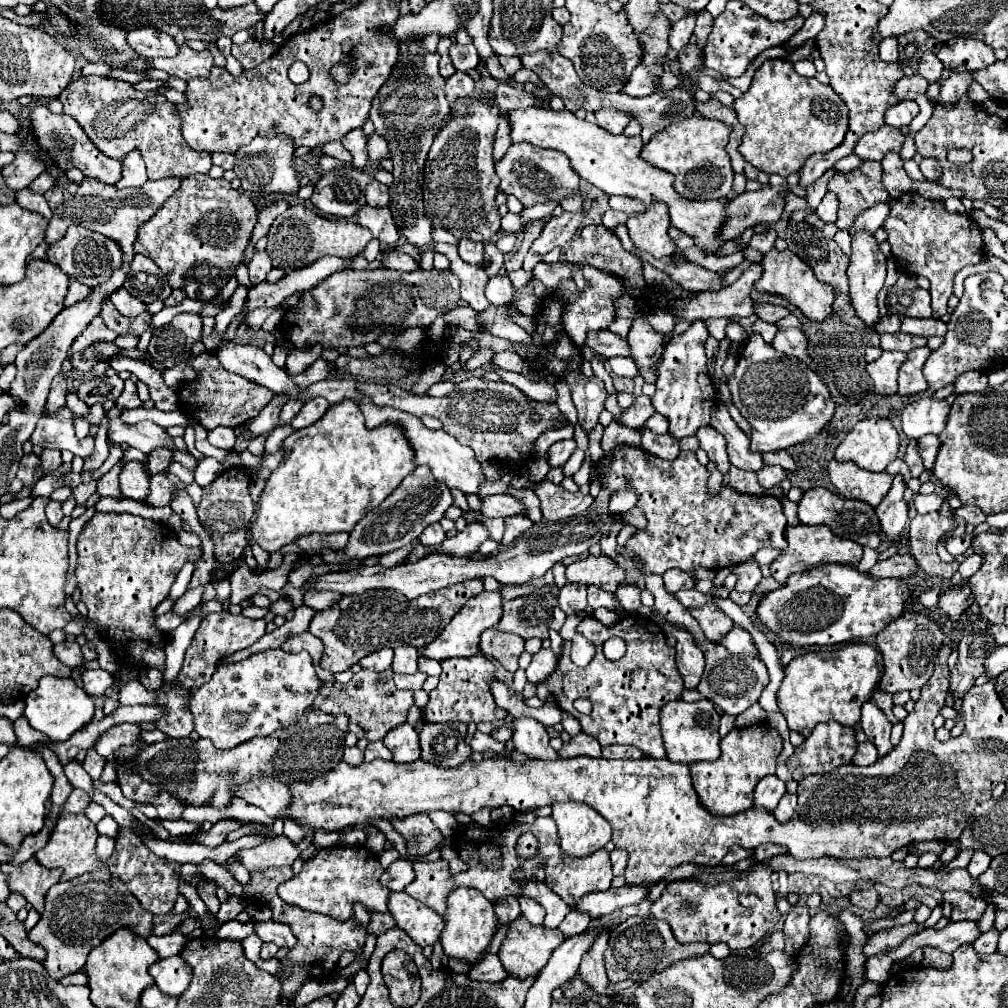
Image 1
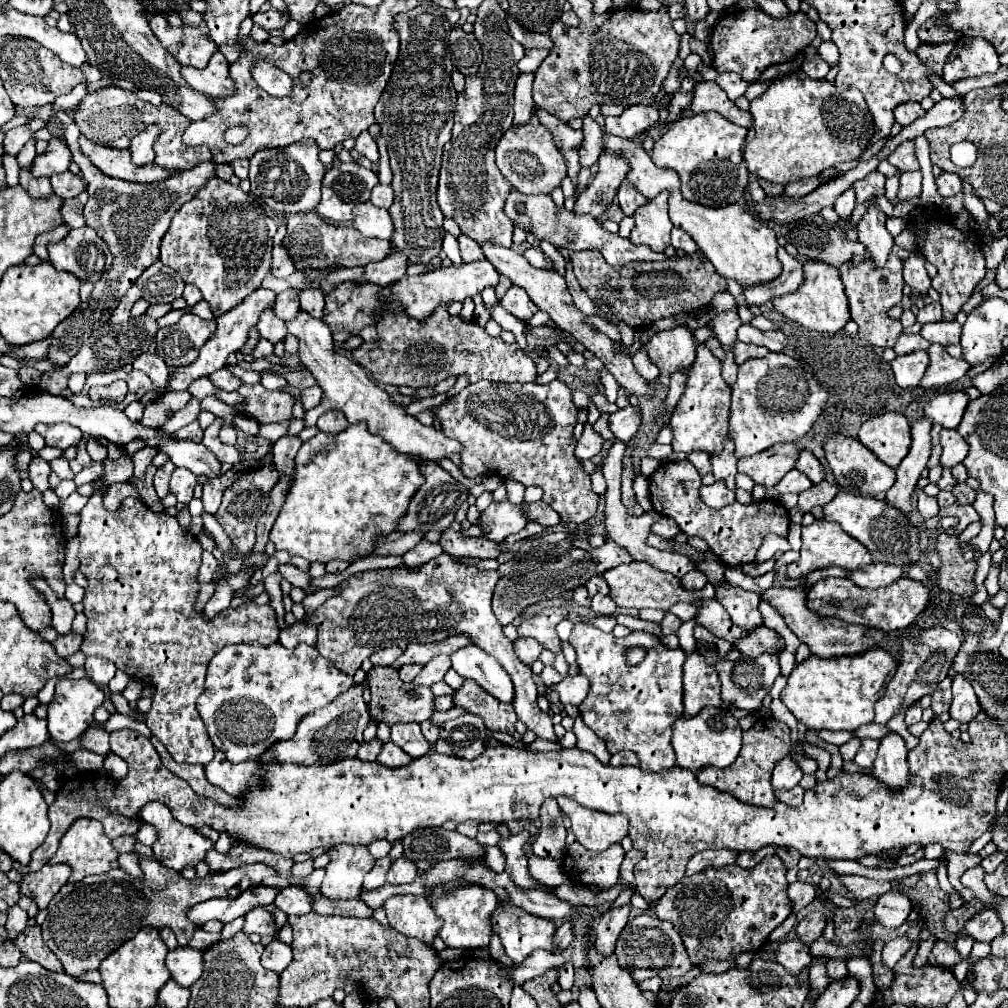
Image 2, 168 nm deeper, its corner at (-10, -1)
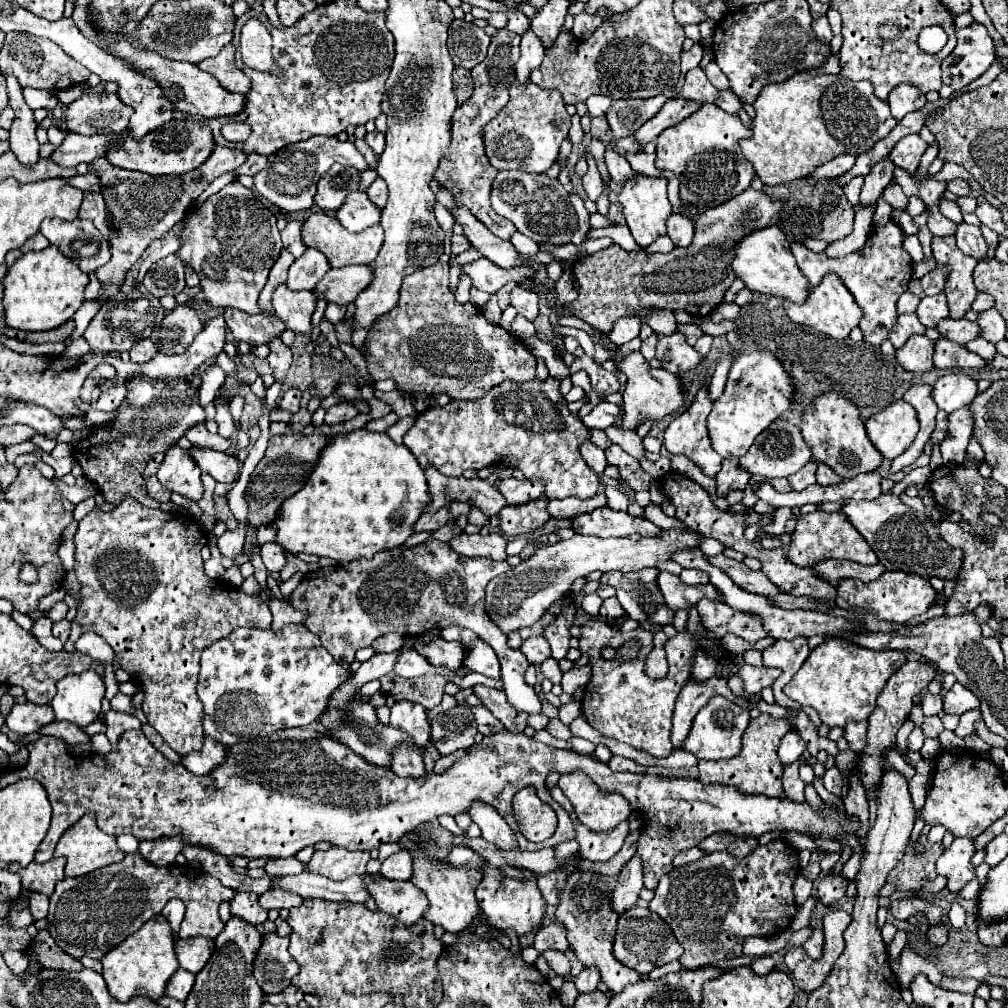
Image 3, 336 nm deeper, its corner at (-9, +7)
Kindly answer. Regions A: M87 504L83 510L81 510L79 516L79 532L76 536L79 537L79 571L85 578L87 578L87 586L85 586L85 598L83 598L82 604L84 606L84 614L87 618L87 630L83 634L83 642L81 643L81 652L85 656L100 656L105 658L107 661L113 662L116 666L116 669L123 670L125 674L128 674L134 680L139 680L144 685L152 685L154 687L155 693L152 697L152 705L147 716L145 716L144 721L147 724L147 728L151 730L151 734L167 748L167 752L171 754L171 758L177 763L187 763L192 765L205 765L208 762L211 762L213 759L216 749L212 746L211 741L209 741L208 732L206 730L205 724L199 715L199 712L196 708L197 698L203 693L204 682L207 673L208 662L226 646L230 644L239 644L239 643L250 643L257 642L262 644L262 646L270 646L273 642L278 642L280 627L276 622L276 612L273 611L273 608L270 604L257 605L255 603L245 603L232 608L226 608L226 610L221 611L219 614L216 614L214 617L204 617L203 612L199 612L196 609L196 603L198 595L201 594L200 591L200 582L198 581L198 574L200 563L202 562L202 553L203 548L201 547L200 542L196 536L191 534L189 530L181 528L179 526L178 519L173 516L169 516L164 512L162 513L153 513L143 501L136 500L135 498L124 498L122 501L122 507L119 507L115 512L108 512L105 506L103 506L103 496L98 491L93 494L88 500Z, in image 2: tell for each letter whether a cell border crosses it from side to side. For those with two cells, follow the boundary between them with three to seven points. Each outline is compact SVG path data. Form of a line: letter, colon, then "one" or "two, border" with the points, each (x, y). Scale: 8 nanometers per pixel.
A: one

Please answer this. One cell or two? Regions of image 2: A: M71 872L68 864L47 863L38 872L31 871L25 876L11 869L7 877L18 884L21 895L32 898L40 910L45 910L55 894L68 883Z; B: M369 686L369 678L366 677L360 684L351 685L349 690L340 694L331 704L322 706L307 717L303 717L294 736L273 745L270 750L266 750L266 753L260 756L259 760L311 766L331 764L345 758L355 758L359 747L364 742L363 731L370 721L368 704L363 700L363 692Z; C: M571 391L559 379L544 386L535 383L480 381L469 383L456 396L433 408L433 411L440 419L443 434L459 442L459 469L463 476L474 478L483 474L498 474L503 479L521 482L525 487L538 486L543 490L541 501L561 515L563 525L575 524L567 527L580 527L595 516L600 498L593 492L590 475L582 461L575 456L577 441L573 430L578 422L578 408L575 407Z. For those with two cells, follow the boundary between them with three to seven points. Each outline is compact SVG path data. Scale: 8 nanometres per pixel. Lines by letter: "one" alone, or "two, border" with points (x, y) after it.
A: one
B: one
C: one

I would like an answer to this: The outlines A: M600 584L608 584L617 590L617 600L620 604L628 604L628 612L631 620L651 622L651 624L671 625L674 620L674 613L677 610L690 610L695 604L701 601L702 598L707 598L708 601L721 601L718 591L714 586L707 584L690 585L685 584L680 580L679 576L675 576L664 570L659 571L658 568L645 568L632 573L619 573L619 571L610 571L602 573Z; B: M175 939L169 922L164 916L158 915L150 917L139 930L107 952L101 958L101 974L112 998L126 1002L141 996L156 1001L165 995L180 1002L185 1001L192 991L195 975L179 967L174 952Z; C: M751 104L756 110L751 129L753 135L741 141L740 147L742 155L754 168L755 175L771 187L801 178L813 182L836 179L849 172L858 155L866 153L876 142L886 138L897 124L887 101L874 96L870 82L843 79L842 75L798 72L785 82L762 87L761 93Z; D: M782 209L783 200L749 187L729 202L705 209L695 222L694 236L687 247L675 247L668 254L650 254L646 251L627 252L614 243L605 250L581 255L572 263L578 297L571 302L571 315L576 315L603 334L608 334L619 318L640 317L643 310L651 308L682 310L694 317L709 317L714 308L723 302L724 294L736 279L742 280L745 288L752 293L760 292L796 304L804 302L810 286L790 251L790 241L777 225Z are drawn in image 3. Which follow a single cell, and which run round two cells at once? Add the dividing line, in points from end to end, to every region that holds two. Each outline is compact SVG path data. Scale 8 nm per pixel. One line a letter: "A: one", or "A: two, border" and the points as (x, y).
A: two, border (659, 571), (655, 578), (657, 588), (663, 601), (675, 610)
B: two, border (178, 966), (165, 984), (165, 994)
C: two, border (857, 156), (848, 153), (836, 155), (818, 165), (806, 179)
D: two, border (776, 225), (770, 224), (759, 229), (753, 229), (732, 245), (730, 266), (736, 278)

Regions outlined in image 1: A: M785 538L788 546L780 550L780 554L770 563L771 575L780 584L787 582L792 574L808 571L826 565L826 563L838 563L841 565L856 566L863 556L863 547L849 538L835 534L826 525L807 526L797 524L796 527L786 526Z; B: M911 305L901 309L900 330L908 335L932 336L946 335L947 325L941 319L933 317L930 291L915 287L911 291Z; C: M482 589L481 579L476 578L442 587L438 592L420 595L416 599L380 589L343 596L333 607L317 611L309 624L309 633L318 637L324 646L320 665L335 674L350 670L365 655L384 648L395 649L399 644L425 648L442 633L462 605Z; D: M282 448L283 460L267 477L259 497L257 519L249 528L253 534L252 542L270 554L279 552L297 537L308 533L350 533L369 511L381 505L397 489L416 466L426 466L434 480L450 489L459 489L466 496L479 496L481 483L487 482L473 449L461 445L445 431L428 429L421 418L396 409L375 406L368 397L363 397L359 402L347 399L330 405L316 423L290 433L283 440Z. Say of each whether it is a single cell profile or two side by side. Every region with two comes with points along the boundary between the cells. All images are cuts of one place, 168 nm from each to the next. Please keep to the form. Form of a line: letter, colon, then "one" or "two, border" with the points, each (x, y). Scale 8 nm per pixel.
A: one
B: two, border (903, 315), (913, 317), (932, 316)
C: one
D: two, border (358, 402), (364, 423), (369, 428), (386, 421), (399, 425), (414, 450), (416, 465)

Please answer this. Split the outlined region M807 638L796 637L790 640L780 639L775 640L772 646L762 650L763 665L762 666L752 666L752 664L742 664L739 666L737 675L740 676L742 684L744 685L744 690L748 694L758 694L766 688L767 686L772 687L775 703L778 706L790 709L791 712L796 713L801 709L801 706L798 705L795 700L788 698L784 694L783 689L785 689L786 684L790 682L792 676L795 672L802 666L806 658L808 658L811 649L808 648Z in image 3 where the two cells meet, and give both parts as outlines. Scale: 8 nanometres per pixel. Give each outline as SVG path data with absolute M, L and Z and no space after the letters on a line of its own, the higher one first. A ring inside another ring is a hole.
M796 637L790 640L775 640L772 646L761 651L763 666L782 670L782 675L771 686L774 692L774 699L776 699L775 703L780 707L790 709L794 713L799 711L801 706L795 700L788 698L783 689L808 658L811 652L808 647L807 638Z
M742 664L739 666L737 675L740 676L744 690L748 694L758 694L766 688L775 684L777 678L782 675L782 670L775 667L752 666Z

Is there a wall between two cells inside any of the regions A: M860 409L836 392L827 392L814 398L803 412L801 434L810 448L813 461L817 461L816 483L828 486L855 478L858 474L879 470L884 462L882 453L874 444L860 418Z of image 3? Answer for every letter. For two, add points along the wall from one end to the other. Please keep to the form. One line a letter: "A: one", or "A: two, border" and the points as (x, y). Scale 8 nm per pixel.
A: two, border (817, 461), (827, 464), (843, 479)

